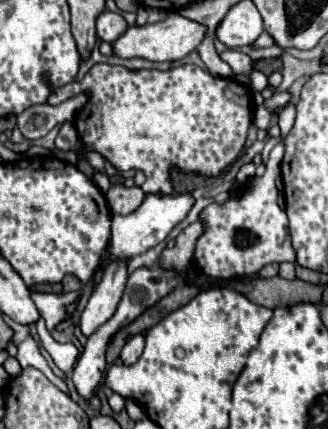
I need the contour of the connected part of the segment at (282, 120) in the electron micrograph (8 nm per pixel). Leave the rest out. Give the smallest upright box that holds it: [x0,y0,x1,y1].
[279,106,295,136]

